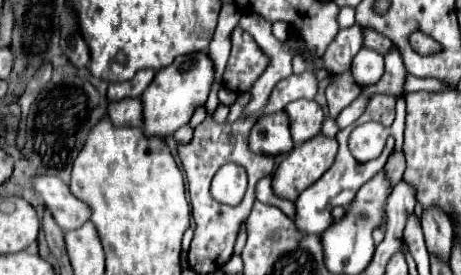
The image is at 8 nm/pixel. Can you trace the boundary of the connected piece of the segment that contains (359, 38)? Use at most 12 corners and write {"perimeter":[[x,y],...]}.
{"perimeter":[[360,25],[342,29],[330,45],[364,45]]}

